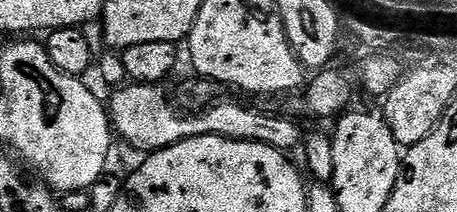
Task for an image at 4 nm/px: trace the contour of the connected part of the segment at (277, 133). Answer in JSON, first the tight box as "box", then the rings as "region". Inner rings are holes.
{"box":[108,83,302,153],"region":[[[130,83],[117,88],[108,101],[109,118],[115,132],[126,139],[132,146],[142,150],[142,153],[156,152],[176,142],[182,142],[191,137],[225,137],[235,141],[253,141],[269,145],[281,151],[289,151],[301,144],[302,133],[288,117],[279,117],[276,113],[263,113],[260,109],[251,109],[248,105],[239,105],[236,101],[224,101],[209,105],[201,113],[179,111],[170,105],[163,88],[157,85],[142,85]]]}

